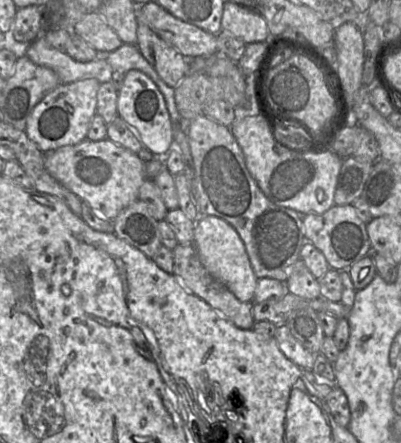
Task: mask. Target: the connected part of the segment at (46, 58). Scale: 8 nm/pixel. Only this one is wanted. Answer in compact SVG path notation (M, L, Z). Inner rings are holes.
M41 35L28 45L26 55L37 65L52 69L61 83L72 83L81 79L98 78L103 75L107 61L99 54L89 62L74 60L67 53L52 47Z

